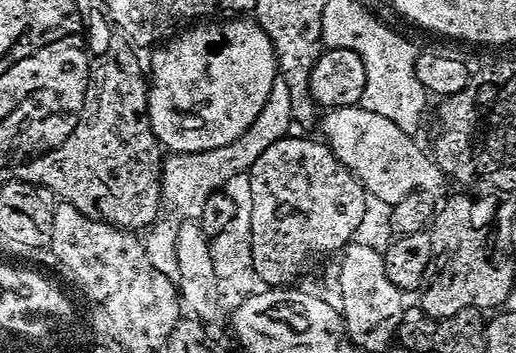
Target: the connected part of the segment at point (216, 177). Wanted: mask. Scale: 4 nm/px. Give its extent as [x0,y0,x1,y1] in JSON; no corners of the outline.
[161,79,294,221]

